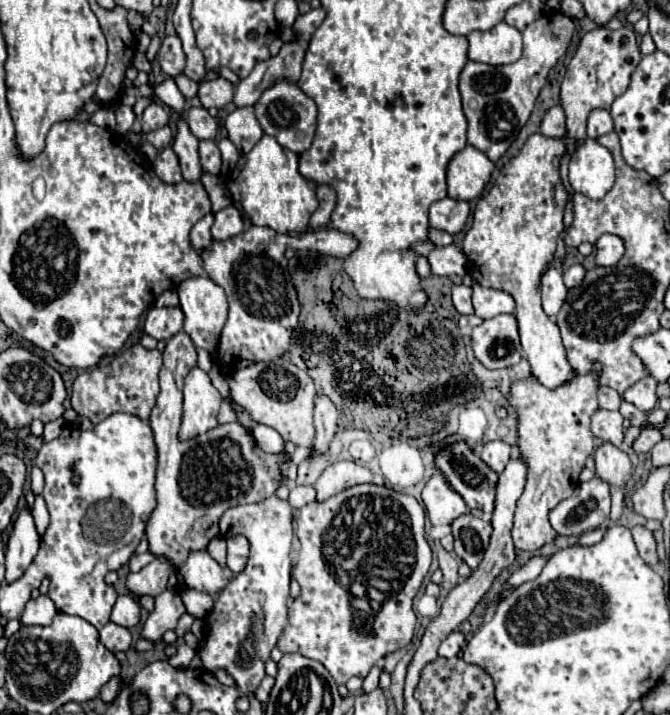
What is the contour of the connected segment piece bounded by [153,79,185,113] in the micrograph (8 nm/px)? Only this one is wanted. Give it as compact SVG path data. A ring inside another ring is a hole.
M167 79L167 81L163 81L163 83L157 83L157 85L153 87L153 91L155 91L155 95L157 95L165 105L177 109L179 113L183 111L185 99L183 99L183 95L179 93L179 89L177 89L177 85L175 85L173 79Z

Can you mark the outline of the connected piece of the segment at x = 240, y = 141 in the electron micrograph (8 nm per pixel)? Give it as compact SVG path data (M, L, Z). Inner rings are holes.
M237 107L235 111L231 111L225 119L225 127L229 131L231 143L241 153L249 153L255 147L255 143L263 137L263 129L259 127L253 107Z

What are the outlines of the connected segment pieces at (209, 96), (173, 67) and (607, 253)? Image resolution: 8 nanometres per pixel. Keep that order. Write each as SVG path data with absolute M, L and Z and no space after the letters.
M215 79L215 81L203 81L199 85L199 93L197 93L201 105L205 109L209 107L225 107L227 103L233 101L233 85L225 79Z
M167 35L161 43L161 49L157 53L157 63L161 65L161 71L167 77L177 77L185 69L185 53L181 49L181 41L177 35Z
M601 235L597 241L597 255L595 255L595 265L597 267L613 267L621 257L623 257L623 241L615 235Z

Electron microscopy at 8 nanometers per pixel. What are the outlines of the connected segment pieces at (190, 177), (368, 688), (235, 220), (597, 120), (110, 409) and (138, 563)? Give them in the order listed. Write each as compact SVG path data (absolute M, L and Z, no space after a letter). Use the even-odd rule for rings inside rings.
M181 119L177 125L177 135L173 139L173 149L179 157L181 169L183 169L183 179L189 183L195 183L201 179L203 169L199 163L199 141L191 135L187 129L187 123Z
M375 665L375 667L369 671L369 675L365 677L365 683L363 683L363 691L365 691L365 693L371 693L373 689L377 689L377 685L379 685L379 675L381 675L381 669Z
M229 205L225 209L221 209L215 215L215 223L211 227L211 235L215 241L225 241L229 237L235 237L243 231L243 221L241 221L241 213Z
M593 109L587 119L587 135L595 139L595 137L605 135L609 131L613 131L611 113L607 109Z
M141 343L125 349L117 355L109 365L93 367L83 371L71 391L71 407L87 417L91 423L99 423L111 413L131 413L143 421L149 421L151 409L155 407L155 399L159 395L159 369L161 369L161 353L157 349L145 349Z
M147 551L147 553L143 553L143 555L133 555L133 557L129 559L129 567L131 567L131 571L135 573L135 571L141 571L145 565L149 565L153 559L155 559L155 555L153 555L151 551Z

